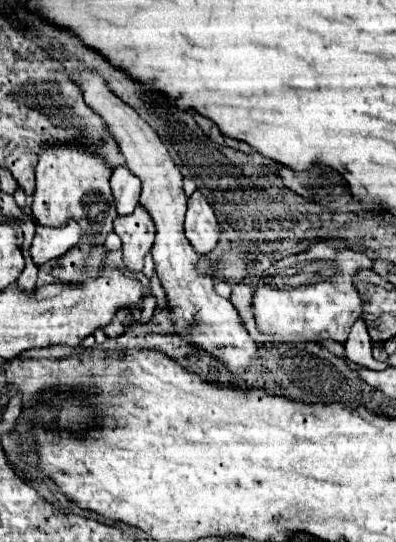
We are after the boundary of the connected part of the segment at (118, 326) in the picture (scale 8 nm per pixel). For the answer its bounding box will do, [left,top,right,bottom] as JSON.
[104,307,134,337]

